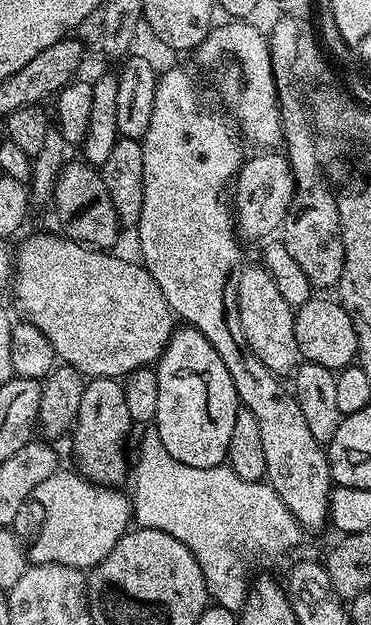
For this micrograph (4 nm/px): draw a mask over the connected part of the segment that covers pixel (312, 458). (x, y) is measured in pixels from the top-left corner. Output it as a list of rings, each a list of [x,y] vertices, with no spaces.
[[[176,64],[170,70],[165,70],[156,79],[156,95],[154,96],[154,112],[150,112],[150,128],[144,133],[144,137],[140,142],[142,148],[142,176],[144,177],[144,195],[142,196],[142,212],[140,219],[136,222],[134,233],[140,241],[139,261],[148,269],[152,279],[158,284],[158,288],[162,288],[162,296],[166,296],[168,307],[172,310],[173,315],[181,323],[192,326],[198,332],[202,332],[202,336],[206,336],[206,340],[210,340],[210,344],[214,344],[214,352],[218,352],[218,356],[222,356],[222,364],[226,364],[226,372],[230,372],[230,380],[234,380],[234,388],[240,397],[240,404],[243,409],[254,412],[254,416],[258,419],[258,428],[262,431],[262,448],[266,452],[266,481],[272,486],[274,492],[282,498],[282,502],[286,504],[290,512],[297,518],[297,522],[305,531],[320,530],[326,526],[328,522],[328,497],[332,495],[334,483],[332,481],[332,473],[328,467],[328,456],[325,447],[318,441],[314,440],[314,435],[310,433],[310,427],[306,425],[306,420],[302,417],[302,408],[296,402],[296,395],[291,389],[288,390],[283,386],[281,379],[273,374],[270,368],[266,368],[266,364],[262,364],[262,360],[258,360],[258,356],[254,356],[248,351],[248,345],[244,342],[242,336],[242,324],[238,320],[238,300],[236,299],[236,289],[238,288],[238,276],[242,267],[245,265],[246,259],[240,251],[242,245],[241,239],[238,237],[238,231],[234,225],[234,210],[224,199],[224,193],[229,193],[230,187],[233,185],[236,174],[240,171],[241,166],[246,161],[246,153],[240,147],[242,143],[242,135],[239,126],[223,109],[215,110],[210,103],[204,102],[204,98],[200,95],[200,86],[196,83],[196,78],[188,70],[183,70],[182,65]]]

